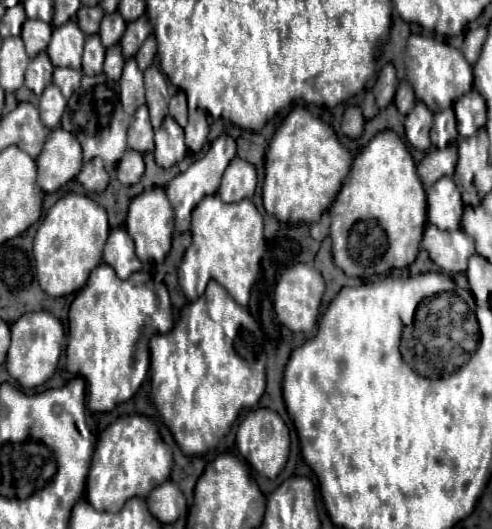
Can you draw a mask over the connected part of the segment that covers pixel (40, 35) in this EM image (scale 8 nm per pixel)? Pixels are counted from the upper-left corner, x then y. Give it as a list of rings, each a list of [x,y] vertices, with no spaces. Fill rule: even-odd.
[[[26,19],[20,35],[22,35],[22,41],[26,45],[28,57],[34,57],[48,47],[48,41],[52,35],[52,25],[44,23],[40,19]]]

